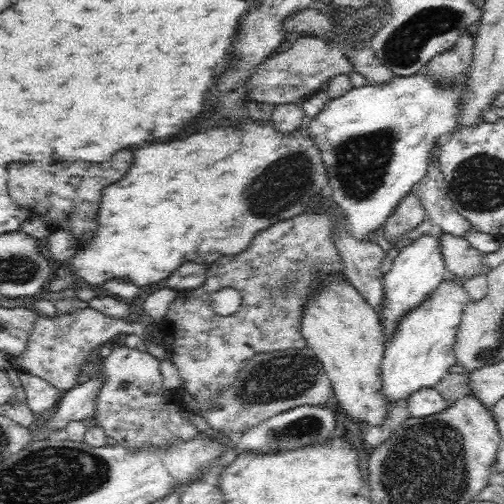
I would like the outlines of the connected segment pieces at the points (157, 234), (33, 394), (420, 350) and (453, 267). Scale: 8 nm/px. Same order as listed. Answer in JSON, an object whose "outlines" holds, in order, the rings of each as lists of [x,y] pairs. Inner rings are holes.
{"outlines":[[[[247,118],[234,130],[214,126],[186,140],[152,144],[140,148],[128,174],[104,190],[98,228],[88,242],[77,245],[69,263],[74,273],[93,286],[112,278],[129,280],[140,287],[160,282],[185,262],[211,265],[220,257],[242,253],[264,228],[309,210],[320,194],[328,192],[329,184],[320,149],[310,139],[305,125],[290,135],[282,135],[272,120],[262,123]]],[[[17,369],[17,376],[22,381],[22,387],[27,396],[26,402],[34,414],[56,406],[63,395],[35,374]]],[[[445,278],[422,304],[402,316],[392,338],[385,343],[380,366],[382,393],[390,406],[398,400],[407,400],[418,390],[435,387],[448,374],[448,368],[457,364],[454,345],[468,301],[462,281]]],[[[441,232],[439,238],[448,273],[460,278],[470,278],[488,272],[482,262],[484,255],[473,248],[465,237]]]]}

